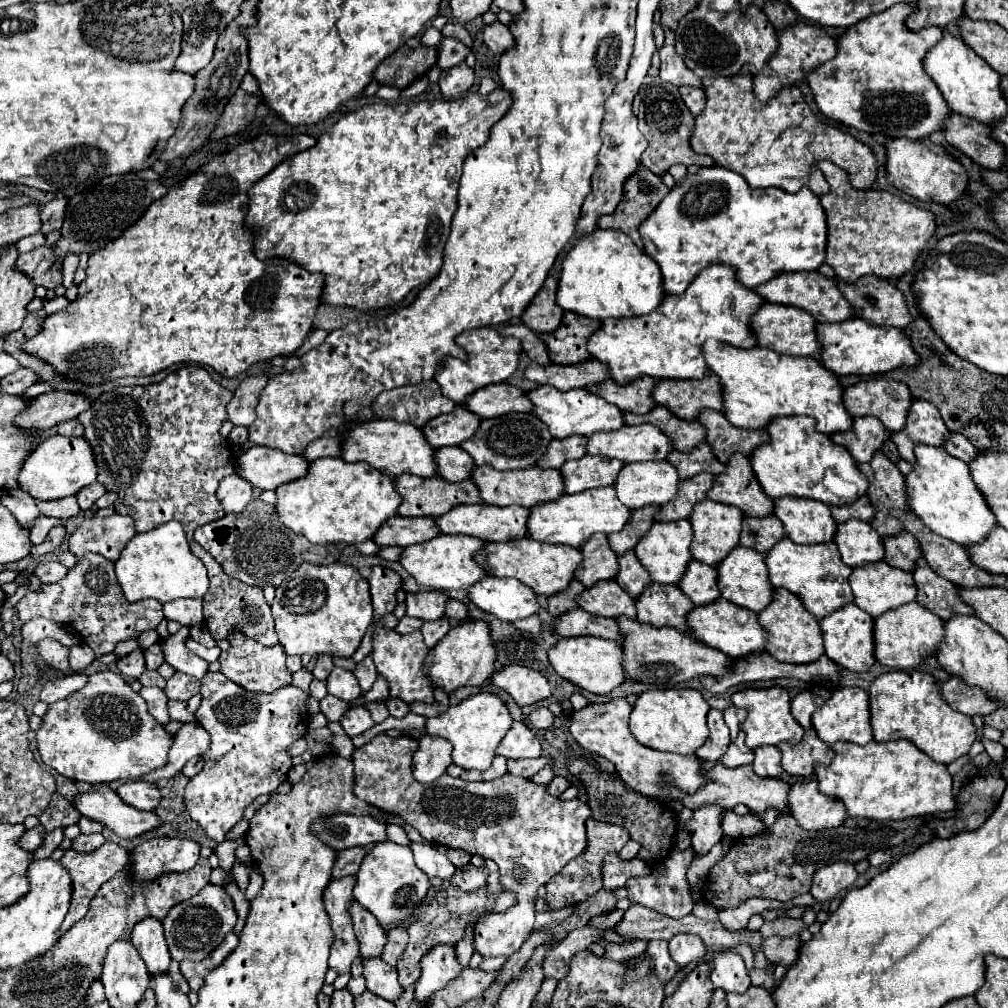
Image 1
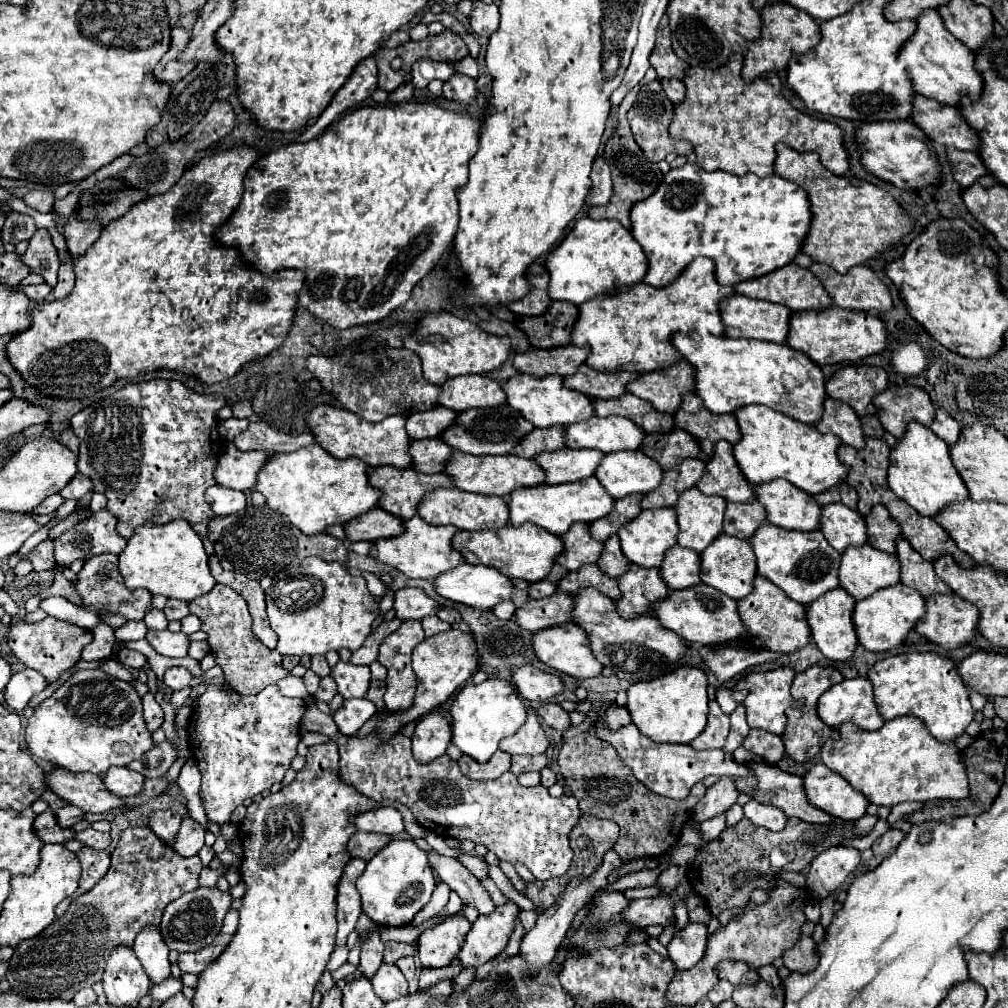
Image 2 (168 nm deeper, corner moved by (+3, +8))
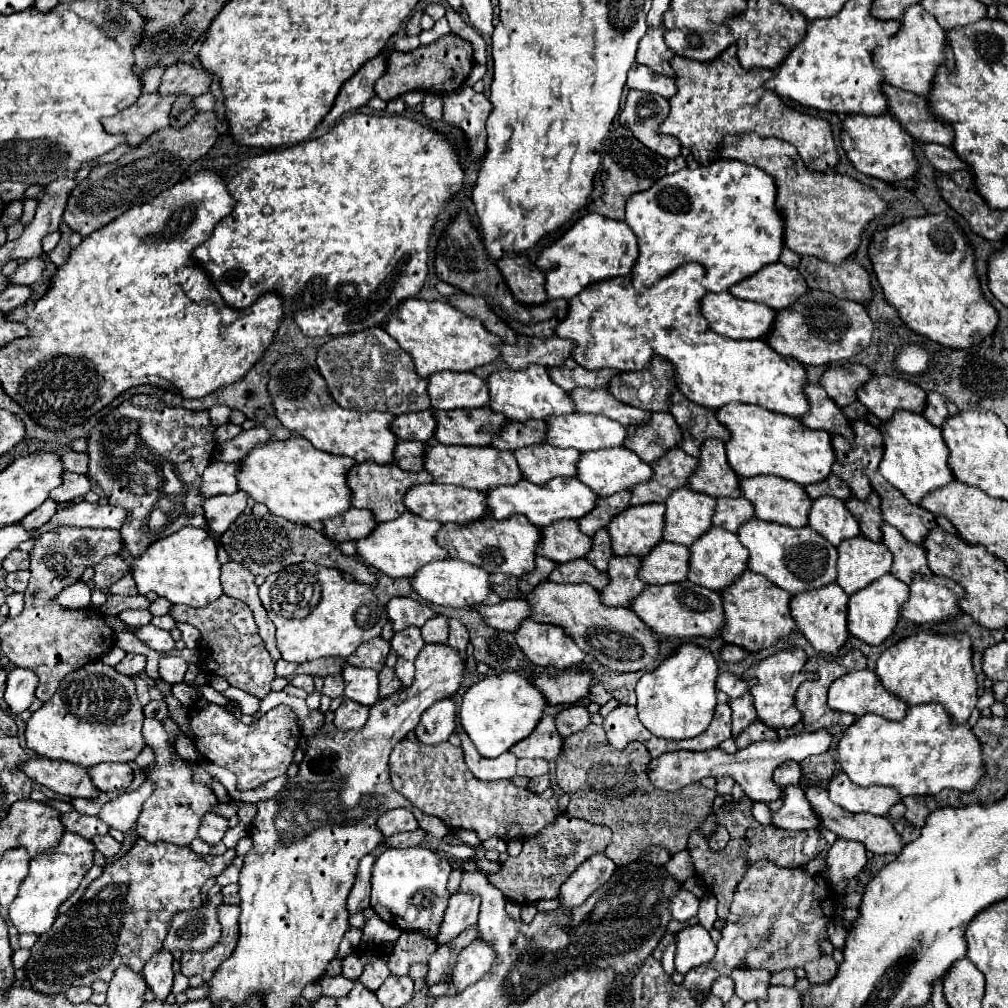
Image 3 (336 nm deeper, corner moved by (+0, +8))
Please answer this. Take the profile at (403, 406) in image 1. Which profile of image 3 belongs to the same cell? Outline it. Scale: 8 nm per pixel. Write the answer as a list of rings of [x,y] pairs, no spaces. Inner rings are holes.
[[[372,327],[354,335],[340,335],[318,349],[318,371],[326,379],[334,401],[344,409],[362,413],[390,411],[394,415],[430,407],[428,381],[416,373],[412,355],[400,349],[384,329]]]

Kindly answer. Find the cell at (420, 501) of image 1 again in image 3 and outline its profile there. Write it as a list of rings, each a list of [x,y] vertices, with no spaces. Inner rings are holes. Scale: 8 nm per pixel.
[[[364,461],[364,463],[356,463],[352,467],[352,471],[348,473],[348,485],[354,493],[352,497],[352,505],[354,507],[362,507],[362,509],[370,509],[376,517],[376,521],[392,521],[396,517],[400,517],[406,507],[404,507],[404,495],[420,485],[420,483],[432,483],[432,475],[428,471],[404,471],[400,469],[396,463],[388,463],[388,465],[378,465],[374,461]]]

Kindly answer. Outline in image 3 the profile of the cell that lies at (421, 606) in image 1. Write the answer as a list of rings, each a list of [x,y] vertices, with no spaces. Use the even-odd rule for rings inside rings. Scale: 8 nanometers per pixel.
[[[392,597],[388,603],[388,617],[392,621],[394,631],[402,631],[410,625],[422,627],[434,615],[436,613],[428,605],[418,603],[410,597]]]

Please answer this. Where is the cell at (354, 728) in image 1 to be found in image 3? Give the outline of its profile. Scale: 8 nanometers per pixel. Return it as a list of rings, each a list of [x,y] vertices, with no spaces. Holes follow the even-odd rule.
[[[342,699],[340,707],[334,711],[334,725],[340,731],[360,731],[368,719],[368,713],[368,705],[360,705],[352,699]]]

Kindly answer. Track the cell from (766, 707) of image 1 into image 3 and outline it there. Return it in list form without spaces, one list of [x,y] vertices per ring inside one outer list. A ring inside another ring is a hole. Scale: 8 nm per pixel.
[[[788,649],[774,653],[768,659],[762,659],[756,665],[756,685],[750,689],[754,697],[754,707],[758,713],[758,719],[766,723],[772,729],[790,729],[800,721],[800,711],[794,707],[794,695],[802,681],[806,681],[806,675],[800,673],[806,663],[806,653],[802,649]]]

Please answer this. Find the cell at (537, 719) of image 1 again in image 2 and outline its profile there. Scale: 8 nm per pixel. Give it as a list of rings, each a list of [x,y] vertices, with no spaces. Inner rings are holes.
[[[545,703],[543,707],[539,707],[537,715],[549,725],[553,727],[555,731],[559,733],[565,733],[567,729],[571,729],[571,719],[569,719],[569,713],[557,705],[557,703]]]

